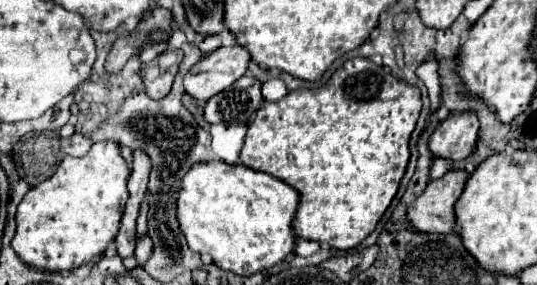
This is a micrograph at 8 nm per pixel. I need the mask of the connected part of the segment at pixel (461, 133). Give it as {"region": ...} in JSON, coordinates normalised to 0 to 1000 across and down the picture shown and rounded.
{"region":[[[845,396],[819,432],[797,488],[797,523],[808,551],[860,565],[868,558],[890,488],[890,411],[883,396]]]}

